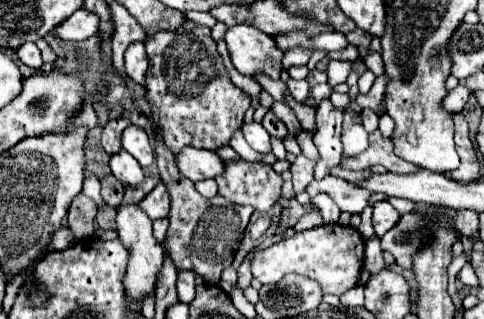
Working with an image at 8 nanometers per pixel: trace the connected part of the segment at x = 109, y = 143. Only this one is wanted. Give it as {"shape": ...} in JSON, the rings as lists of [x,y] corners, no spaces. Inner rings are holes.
{"shape":[[[112,119],[106,123],[104,131],[102,131],[102,147],[108,155],[114,155],[122,149],[122,141],[120,141],[120,135],[122,131],[130,125],[128,119]]]}

